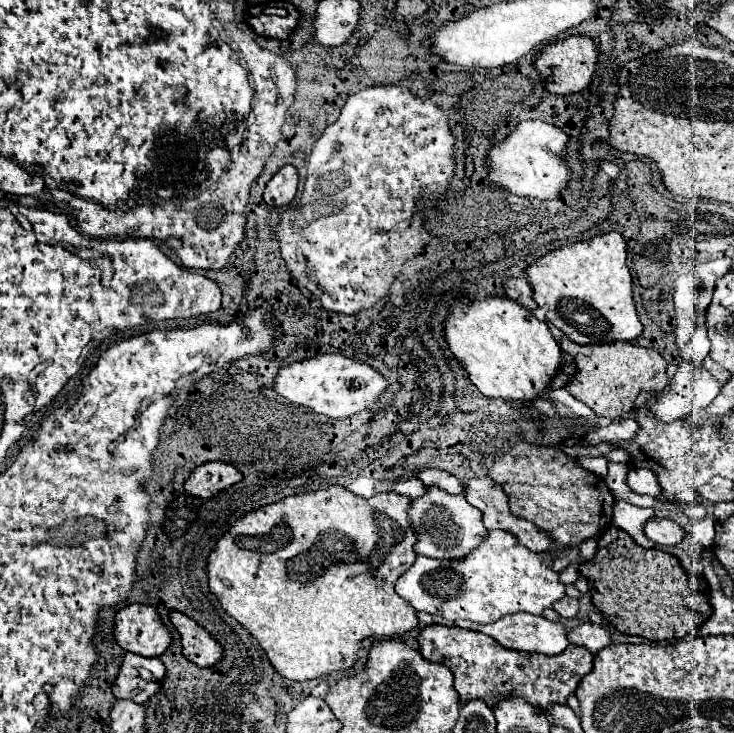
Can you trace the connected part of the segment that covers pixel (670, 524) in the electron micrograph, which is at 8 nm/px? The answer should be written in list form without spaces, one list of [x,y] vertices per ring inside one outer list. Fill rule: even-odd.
[[[650,518],[644,524],[644,532],[652,542],[664,546],[674,546],[686,536],[686,530],[668,518]]]

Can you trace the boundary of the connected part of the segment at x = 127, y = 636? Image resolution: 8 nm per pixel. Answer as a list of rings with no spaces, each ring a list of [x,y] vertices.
[[[130,604],[116,614],[116,642],[138,656],[162,656],[172,644],[172,634],[154,606]]]

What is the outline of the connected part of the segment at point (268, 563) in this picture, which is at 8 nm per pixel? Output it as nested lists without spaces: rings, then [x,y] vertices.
[[[328,486],[254,510],[240,518],[208,556],[210,590],[218,596],[222,608],[260,642],[282,676],[306,682],[350,670],[362,650],[360,644],[366,644],[372,636],[404,636],[418,626],[416,610],[394,592],[396,580],[416,560],[414,542],[418,542],[418,536],[408,518],[410,502],[412,498],[396,492],[366,500],[344,486]]]

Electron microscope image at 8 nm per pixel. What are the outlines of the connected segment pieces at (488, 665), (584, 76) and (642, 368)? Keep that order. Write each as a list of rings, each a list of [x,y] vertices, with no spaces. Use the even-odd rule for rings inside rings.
[[[426,626],[420,632],[420,654],[424,660],[428,662],[436,662],[442,666],[448,666],[454,674],[454,688],[460,694],[460,702],[472,702],[474,698],[482,698],[482,702],[486,702],[490,708],[496,708],[496,704],[500,700],[506,698],[522,698],[532,702],[532,706],[542,708],[544,712],[550,708],[550,704],[566,704],[568,696],[576,692],[580,678],[584,678],[590,668],[594,666],[594,654],[586,650],[586,646],[568,646],[562,654],[558,656],[546,656],[546,654],[522,654],[516,650],[506,650],[504,646],[500,646],[498,642],[494,642],[494,638],[486,636],[486,634],[478,634],[472,630],[464,630],[464,628],[448,628],[448,626]]]
[[[570,36],[558,42],[548,44],[536,58],[534,66],[540,76],[546,80],[546,90],[552,94],[574,94],[590,86],[590,80],[596,72],[600,50],[590,36]]]
[[[566,336],[560,340],[562,352],[568,352],[578,366],[578,374],[566,386],[566,390],[586,406],[590,406],[596,416],[608,418],[610,422],[622,420],[636,410],[636,398],[640,392],[650,392],[654,398],[662,396],[670,388],[668,362],[658,350],[642,348],[630,342],[614,344],[586,344],[580,346]]]

